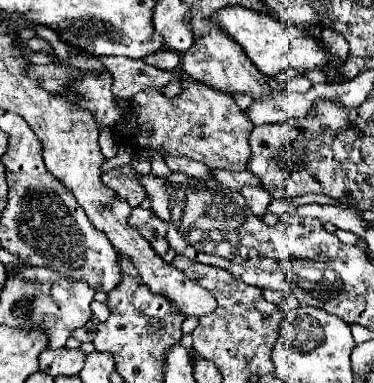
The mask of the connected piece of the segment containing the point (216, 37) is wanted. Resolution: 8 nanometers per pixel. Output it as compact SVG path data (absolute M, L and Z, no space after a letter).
M213 29L205 37L197 37L193 47L187 53L183 53L181 67L193 79L197 79L209 87L221 89L225 93L247 93L251 97L263 97L271 91L267 85L267 77L257 71L257 67L243 53L243 47L239 47L235 43L235 39L231 39L221 29Z

